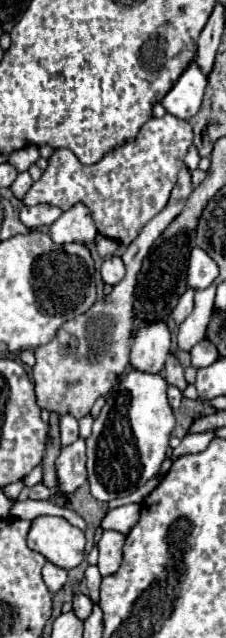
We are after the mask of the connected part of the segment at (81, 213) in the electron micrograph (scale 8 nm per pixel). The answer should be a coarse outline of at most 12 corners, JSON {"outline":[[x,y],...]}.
{"outline":[[79,203],[65,211],[49,237],[91,243],[97,235],[91,211]]}

